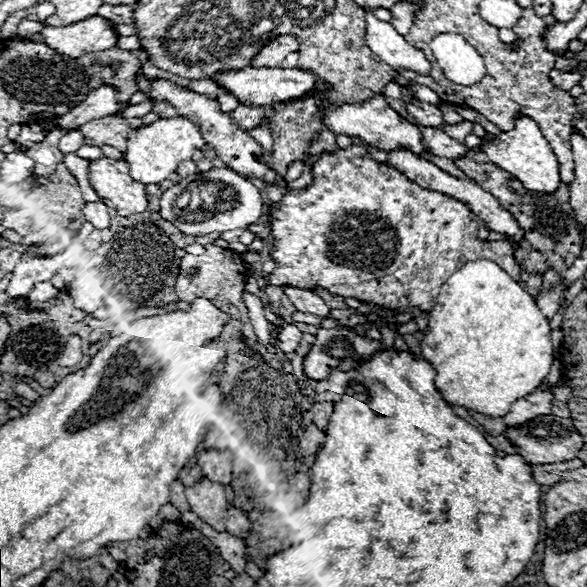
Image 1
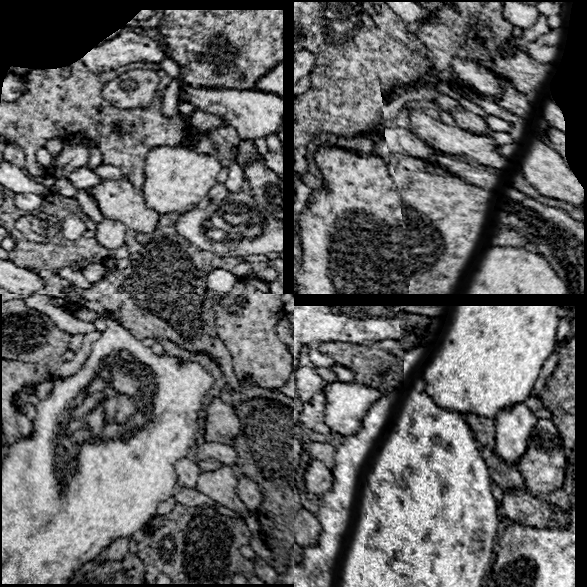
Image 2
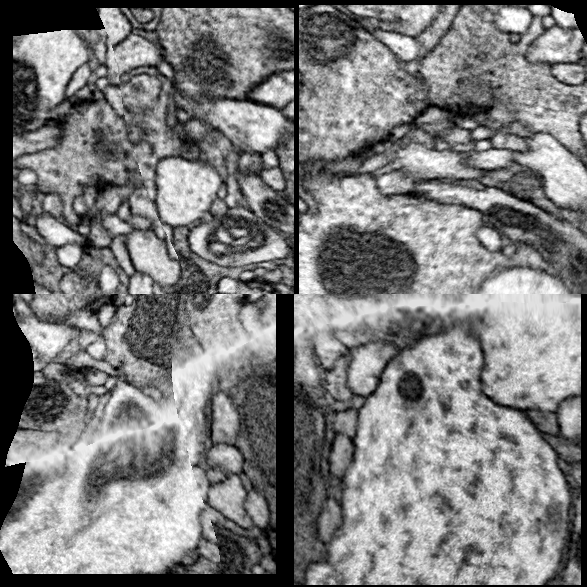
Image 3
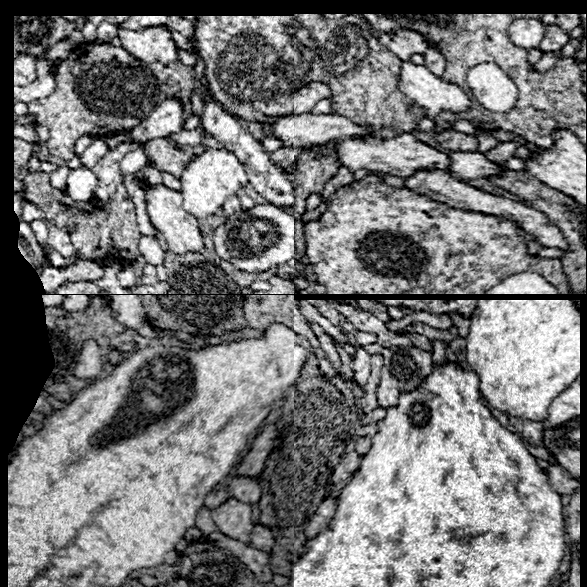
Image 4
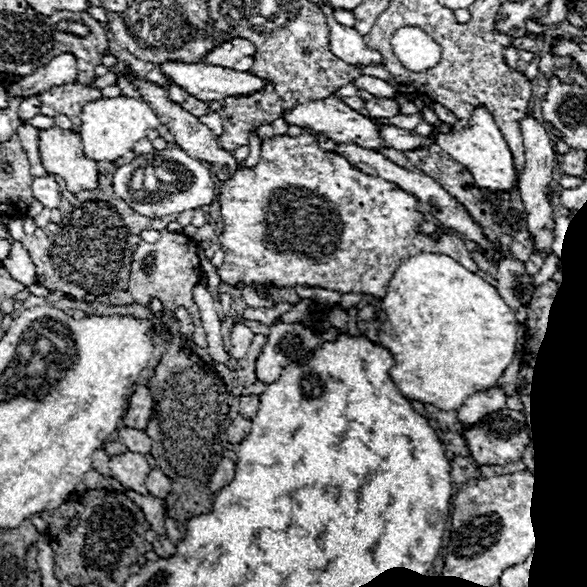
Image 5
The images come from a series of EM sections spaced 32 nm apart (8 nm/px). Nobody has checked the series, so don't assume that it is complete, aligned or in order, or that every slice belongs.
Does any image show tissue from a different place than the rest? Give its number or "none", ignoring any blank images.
none

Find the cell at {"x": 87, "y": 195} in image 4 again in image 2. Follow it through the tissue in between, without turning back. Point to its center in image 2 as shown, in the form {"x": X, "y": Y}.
{"x": 28, "y": 203}

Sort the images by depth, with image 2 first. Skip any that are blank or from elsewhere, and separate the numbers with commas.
2, 3, 5, 1, 4

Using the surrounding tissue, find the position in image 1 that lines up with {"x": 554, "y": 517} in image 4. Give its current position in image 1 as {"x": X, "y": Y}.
{"x": 529, "y": 504}

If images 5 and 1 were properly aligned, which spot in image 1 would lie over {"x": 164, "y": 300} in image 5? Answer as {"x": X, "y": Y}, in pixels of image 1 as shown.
{"x": 211, "y": 301}

